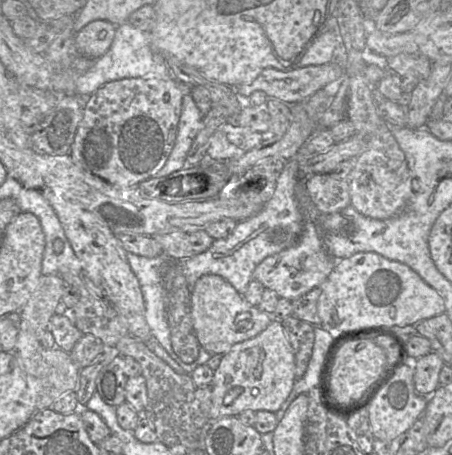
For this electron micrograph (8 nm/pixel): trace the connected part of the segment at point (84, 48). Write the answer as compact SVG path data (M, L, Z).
M95 20L85 25L73 36L73 51L90 59L97 59L110 48L115 35L115 25Z

